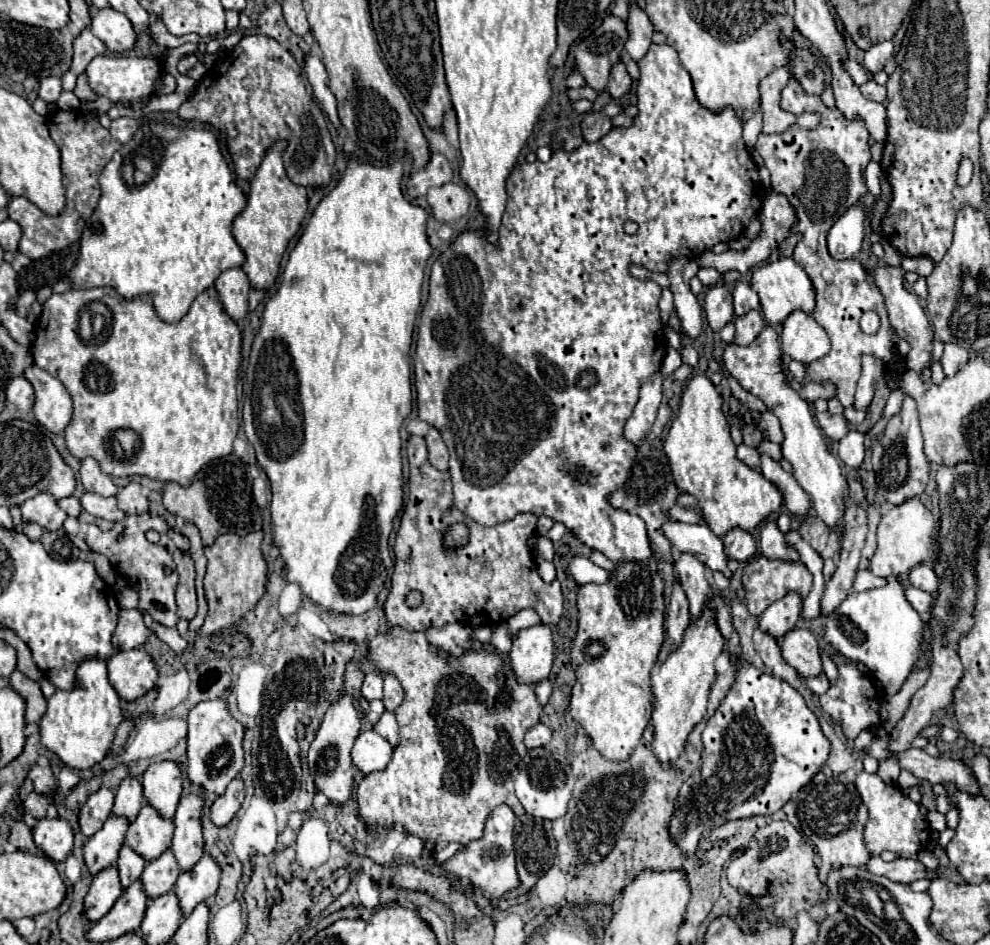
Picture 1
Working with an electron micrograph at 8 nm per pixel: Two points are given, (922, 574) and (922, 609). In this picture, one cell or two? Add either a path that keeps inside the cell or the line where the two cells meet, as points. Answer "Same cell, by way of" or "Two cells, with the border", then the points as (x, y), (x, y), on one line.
Two cells, with the border (908, 584), (910, 586), (916, 587), (917, 589), (922, 589), (924, 592), (933, 594)

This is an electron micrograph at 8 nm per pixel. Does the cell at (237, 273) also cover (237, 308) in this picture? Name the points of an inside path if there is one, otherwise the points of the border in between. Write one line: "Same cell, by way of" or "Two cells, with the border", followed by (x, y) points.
Same cell, by way of (226, 292)

